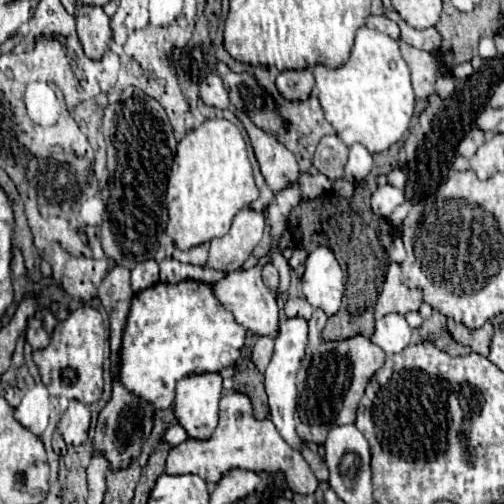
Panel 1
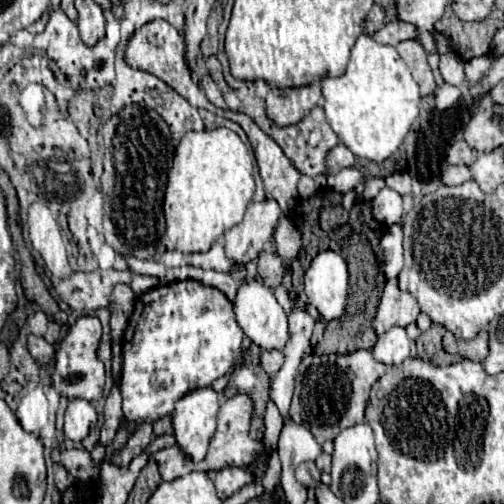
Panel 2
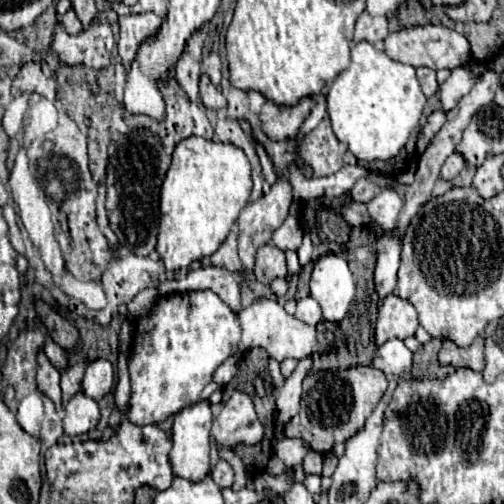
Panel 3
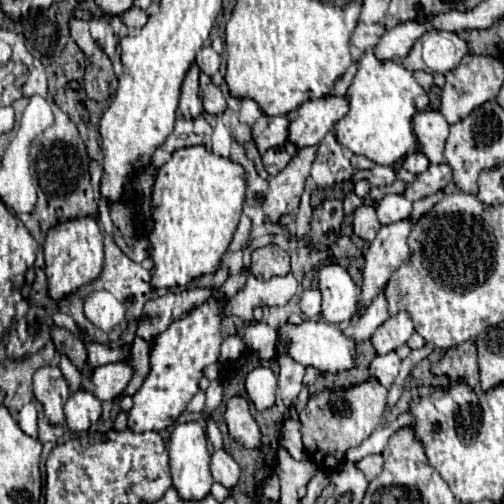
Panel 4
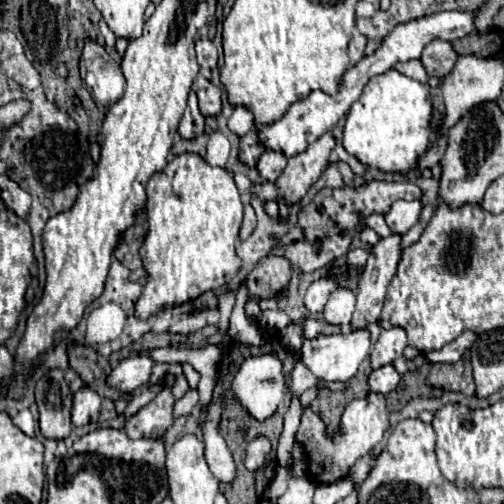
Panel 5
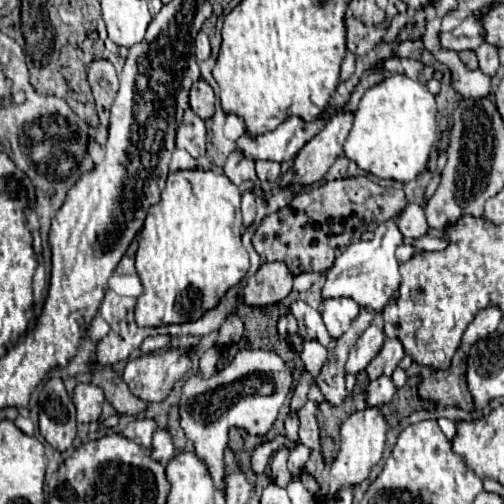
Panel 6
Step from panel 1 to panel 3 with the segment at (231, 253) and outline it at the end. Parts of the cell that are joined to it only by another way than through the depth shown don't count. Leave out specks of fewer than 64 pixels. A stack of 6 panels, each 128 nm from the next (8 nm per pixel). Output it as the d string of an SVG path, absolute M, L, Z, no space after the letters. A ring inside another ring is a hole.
M280 178L276 184L272 184L270 192L264 194L262 198L258 198L256 202L248 204L242 212L240 212L240 218L238 218L238 226L240 226L240 232L238 232L238 256L246 268L246 284L240 284L240 286L250 286L248 284L248 276L252 274L252 268L254 268L254 254L260 246L264 246L266 242L270 242L270 236L272 232L286 220L288 216L288 208L294 200L294 194L292 194L292 184L288 182L288 178Z

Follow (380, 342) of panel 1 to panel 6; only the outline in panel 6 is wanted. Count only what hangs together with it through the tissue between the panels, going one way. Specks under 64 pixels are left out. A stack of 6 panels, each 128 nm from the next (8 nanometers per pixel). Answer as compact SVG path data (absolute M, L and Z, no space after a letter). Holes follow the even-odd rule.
M380 376L368 384L368 388L364 392L364 400L368 406L380 408L380 406L388 404L394 394L396 394L396 388L394 388L392 380L388 376Z

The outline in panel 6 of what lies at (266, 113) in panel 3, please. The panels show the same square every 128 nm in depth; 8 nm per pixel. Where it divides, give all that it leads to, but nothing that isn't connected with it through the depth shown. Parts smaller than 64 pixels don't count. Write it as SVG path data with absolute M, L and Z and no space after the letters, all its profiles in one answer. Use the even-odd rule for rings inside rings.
M236 150L228 156L222 172L224 172L224 176L228 176L228 180L232 180L232 184L236 184L236 186L240 186L240 184L252 180L252 176L256 176L256 174L254 174L254 162L252 162L252 160L246 160L246 158L244 158L240 152L236 152Z

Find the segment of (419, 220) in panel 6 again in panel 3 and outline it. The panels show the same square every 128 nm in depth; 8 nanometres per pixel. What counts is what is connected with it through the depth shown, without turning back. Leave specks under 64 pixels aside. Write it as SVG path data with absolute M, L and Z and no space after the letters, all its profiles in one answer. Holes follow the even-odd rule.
M388 188L388 190L382 190L378 196L374 196L368 202L368 212L372 220L382 226L382 230L390 230L394 228L396 216L402 206L404 206L404 200L398 196L398 192Z

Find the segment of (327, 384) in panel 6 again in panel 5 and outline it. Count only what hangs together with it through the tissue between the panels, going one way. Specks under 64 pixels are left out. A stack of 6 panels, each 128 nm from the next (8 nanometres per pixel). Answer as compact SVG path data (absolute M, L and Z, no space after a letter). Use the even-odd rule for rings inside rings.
M400 236L380 238L380 242L372 248L364 274L358 282L358 302L356 312L352 316L352 330L362 330L372 322L378 322L386 288L396 274L396 264L400 260Z

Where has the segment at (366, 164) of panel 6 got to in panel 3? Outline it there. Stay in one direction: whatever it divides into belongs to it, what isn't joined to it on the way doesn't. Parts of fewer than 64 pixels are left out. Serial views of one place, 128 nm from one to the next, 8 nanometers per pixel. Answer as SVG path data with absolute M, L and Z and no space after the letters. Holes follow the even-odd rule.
M370 42L354 44L352 62L330 84L326 100L336 138L346 144L360 162L394 158L408 142L410 132L418 126L426 106L426 96L416 80L416 70L394 62L384 50Z

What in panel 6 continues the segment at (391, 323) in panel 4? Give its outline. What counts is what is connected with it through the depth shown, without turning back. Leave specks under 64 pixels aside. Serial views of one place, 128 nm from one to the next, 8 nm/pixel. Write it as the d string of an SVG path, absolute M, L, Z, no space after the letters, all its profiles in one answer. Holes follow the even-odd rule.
M386 340L380 354L366 366L368 378L376 380L380 376L392 376L402 358L404 358L404 348L400 340Z

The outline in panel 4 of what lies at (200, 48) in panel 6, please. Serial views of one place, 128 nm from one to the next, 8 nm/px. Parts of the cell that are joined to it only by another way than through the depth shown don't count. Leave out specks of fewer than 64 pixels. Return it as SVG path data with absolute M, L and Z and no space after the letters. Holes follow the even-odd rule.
M202 48L196 56L196 64L198 65L201 72L208 74L208 76L214 76L220 68L220 56L210 48Z

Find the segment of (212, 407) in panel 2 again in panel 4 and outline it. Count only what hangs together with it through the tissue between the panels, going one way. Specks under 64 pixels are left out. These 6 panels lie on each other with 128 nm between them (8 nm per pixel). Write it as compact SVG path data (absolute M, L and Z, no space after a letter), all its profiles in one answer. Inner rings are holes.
M186 422L178 424L170 436L168 442L170 452L170 470L174 488L180 492L182 500L204 500L204 496L210 494L210 488L214 484L210 476L210 454L206 448L206 432L198 422Z

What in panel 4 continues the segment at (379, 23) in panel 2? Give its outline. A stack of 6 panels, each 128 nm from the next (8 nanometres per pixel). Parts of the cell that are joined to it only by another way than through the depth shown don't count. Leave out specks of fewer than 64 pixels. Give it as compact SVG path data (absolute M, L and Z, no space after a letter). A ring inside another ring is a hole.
M358 24L350 42L352 46L366 50L366 46L376 46L382 34L384 34L384 28L378 24Z

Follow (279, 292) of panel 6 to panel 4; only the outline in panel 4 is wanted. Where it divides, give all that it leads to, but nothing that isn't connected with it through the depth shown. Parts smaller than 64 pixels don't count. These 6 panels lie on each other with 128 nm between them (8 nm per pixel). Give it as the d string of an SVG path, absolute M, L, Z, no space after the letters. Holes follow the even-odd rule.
M276 244L258 248L252 252L252 274L258 280L270 280L274 276L286 276L290 272L290 256Z

